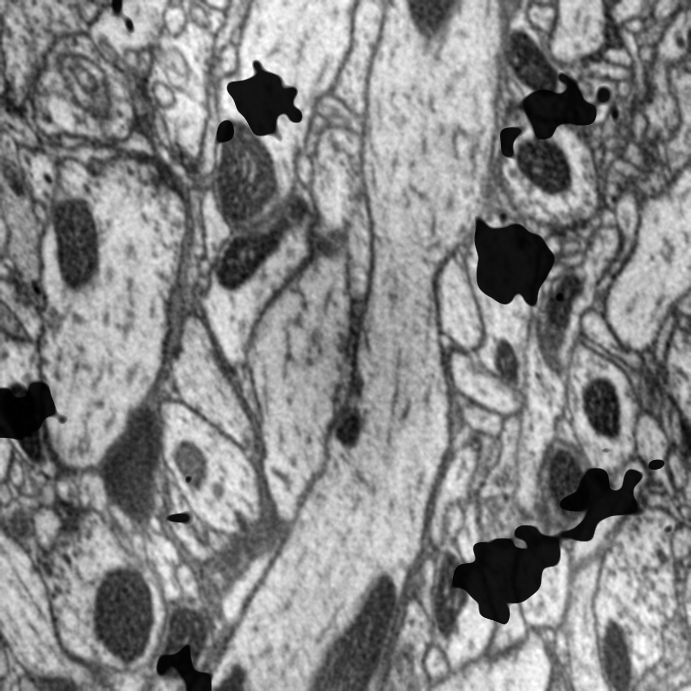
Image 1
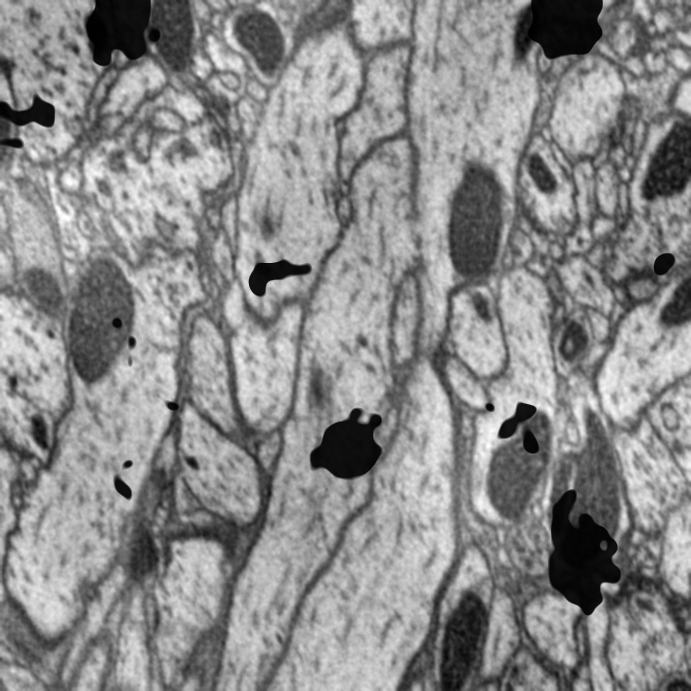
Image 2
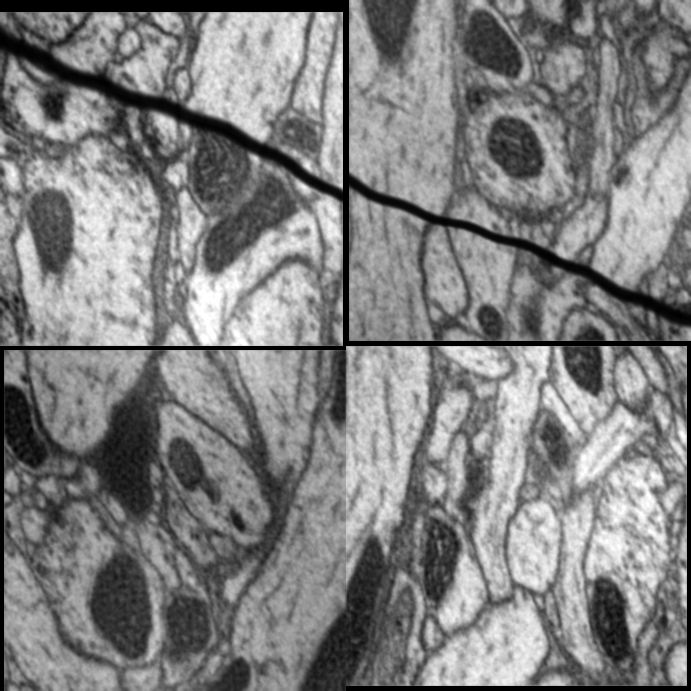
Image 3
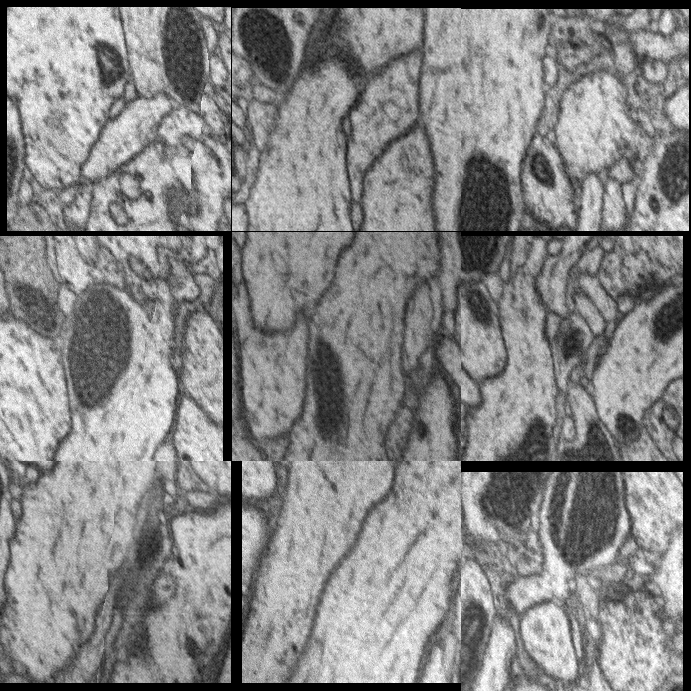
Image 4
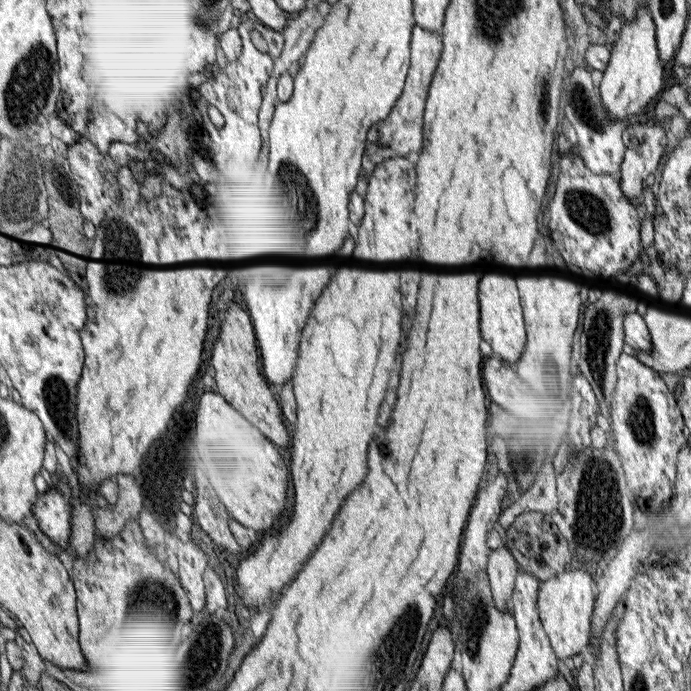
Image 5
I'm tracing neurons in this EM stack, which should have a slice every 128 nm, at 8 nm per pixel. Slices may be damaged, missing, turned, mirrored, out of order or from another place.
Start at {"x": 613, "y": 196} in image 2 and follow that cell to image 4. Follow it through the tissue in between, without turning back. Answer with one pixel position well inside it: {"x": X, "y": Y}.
{"x": 615, "y": 208}

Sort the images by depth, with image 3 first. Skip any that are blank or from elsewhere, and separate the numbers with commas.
3, 1, 5, 2, 4

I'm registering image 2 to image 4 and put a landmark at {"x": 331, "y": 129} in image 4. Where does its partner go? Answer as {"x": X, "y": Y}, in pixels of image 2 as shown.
{"x": 329, "y": 133}

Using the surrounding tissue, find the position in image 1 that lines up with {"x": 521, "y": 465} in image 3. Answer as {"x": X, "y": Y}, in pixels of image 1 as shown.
{"x": 529, "y": 496}

